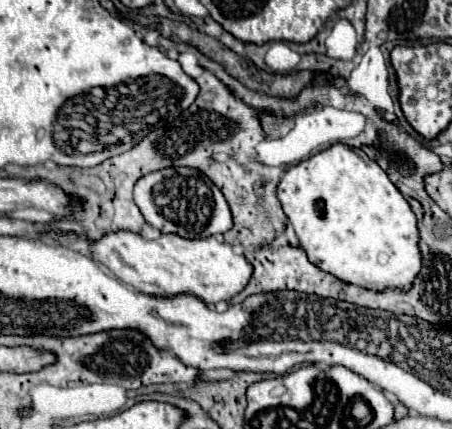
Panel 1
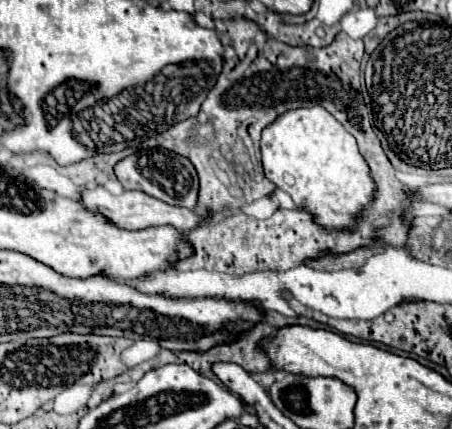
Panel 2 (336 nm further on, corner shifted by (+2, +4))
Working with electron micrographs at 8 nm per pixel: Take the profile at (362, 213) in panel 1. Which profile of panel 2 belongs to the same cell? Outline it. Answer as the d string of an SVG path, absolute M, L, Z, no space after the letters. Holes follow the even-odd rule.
M321 105L293 109L275 119L273 125L263 129L261 137L261 155L265 177L275 183L275 187L289 193L299 209L313 213L313 221L317 225L325 225L325 229L355 229L361 219L363 207L367 207L377 193L375 181L369 173L369 165L357 149L357 141L351 133L343 129L343 125Z

